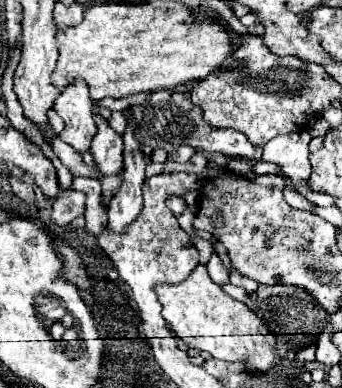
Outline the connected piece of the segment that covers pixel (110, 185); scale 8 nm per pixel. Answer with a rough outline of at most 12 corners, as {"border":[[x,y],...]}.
{"border":[[122,174],[102,176],[102,206],[120,190]]}

